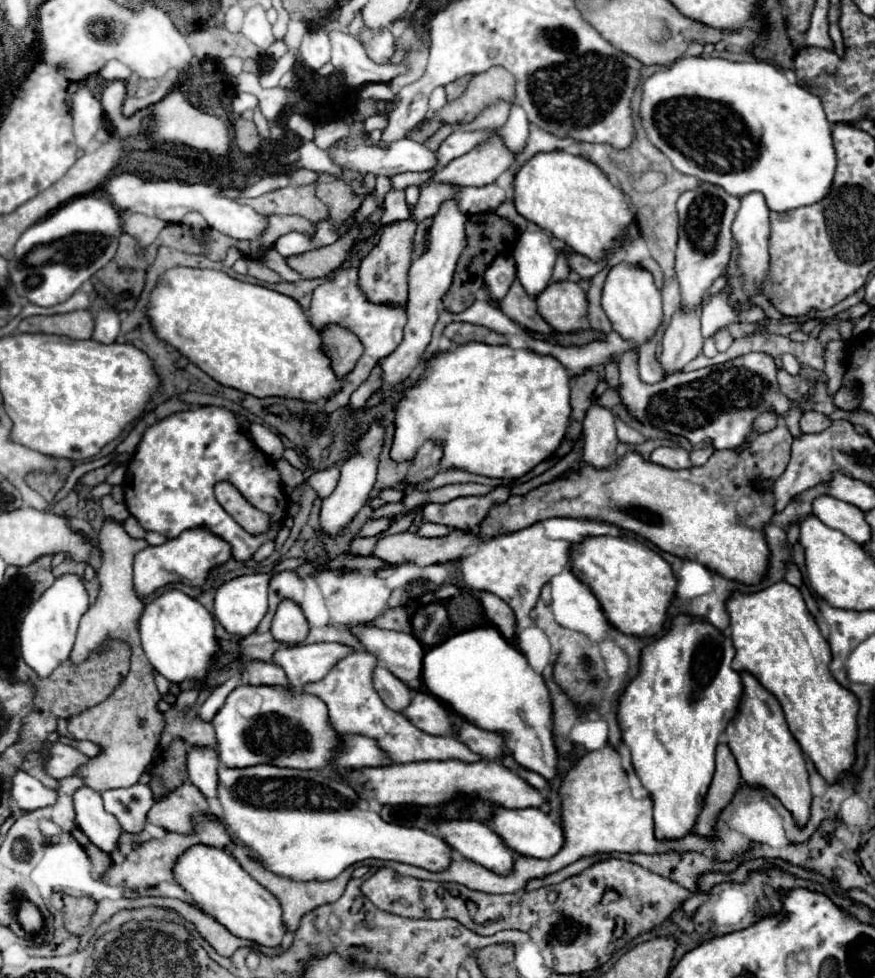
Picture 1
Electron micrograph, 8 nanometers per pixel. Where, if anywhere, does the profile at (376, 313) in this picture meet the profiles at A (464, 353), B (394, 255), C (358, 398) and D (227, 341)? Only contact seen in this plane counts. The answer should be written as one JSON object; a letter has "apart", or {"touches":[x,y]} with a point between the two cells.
{"A":"apart","B":{"touches":[366,296]},"C":{"touches":[359,385]},"D":{"touches":[310,322]}}

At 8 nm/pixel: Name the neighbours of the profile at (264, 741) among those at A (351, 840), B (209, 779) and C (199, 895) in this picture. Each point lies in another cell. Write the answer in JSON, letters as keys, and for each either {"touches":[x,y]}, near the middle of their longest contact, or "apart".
{"A":{"touches":[276,765]},"B":{"touches":[218,757]},"C":"apart"}

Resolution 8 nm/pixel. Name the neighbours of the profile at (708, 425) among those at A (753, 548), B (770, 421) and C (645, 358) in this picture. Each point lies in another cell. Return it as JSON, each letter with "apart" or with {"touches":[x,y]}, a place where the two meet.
{"A":{"touches":[738,446]},"B":{"touches":[760,415]},"C":{"touches":[639,375]}}

